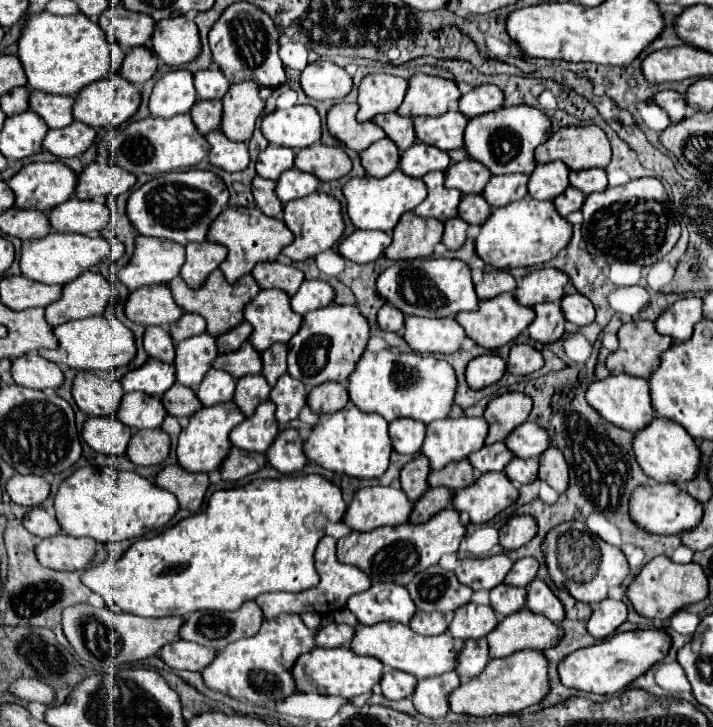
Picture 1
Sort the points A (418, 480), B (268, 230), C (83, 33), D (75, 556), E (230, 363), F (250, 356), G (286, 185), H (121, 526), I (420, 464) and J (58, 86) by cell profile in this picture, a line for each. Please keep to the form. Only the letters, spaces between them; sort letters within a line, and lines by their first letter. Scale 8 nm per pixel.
A I
B
C J
D
E F
G
H

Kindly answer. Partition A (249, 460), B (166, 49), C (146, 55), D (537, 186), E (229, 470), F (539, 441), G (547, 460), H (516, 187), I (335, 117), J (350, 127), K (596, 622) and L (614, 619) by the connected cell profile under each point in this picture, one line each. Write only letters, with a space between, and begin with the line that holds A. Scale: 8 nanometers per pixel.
A E
B
C
D
F
G
H
I J
K L

